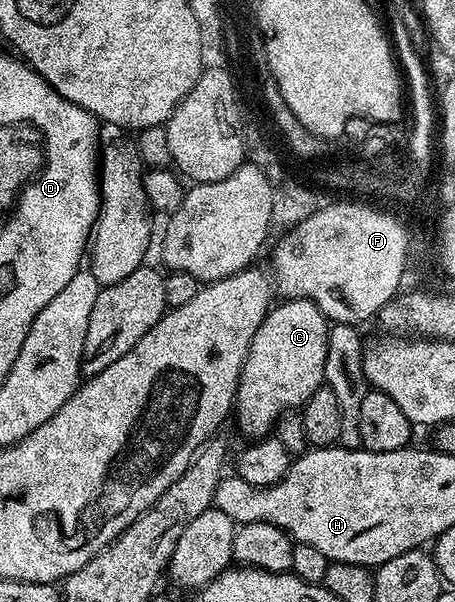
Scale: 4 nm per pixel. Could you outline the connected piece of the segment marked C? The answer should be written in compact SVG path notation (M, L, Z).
M285 299L263 317L239 377L235 400L237 427L250 440L268 436L285 411L300 409L325 383L330 320L309 299Z

